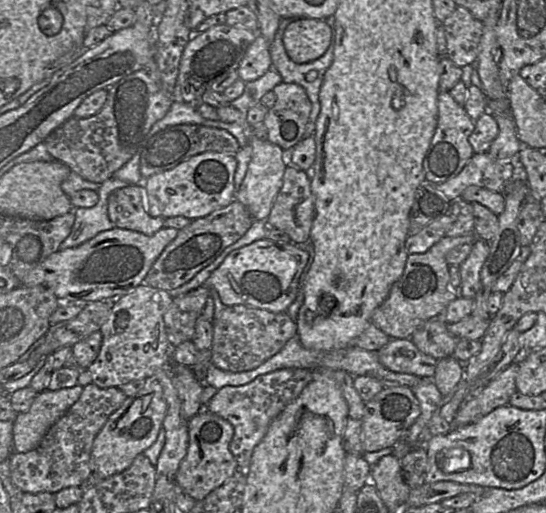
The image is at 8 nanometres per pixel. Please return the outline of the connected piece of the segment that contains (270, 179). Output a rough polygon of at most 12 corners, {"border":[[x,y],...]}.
{"border":[[227,105],[221,121],[242,126],[252,157],[235,199],[266,221],[289,165],[285,151],[255,137],[247,115]]}

